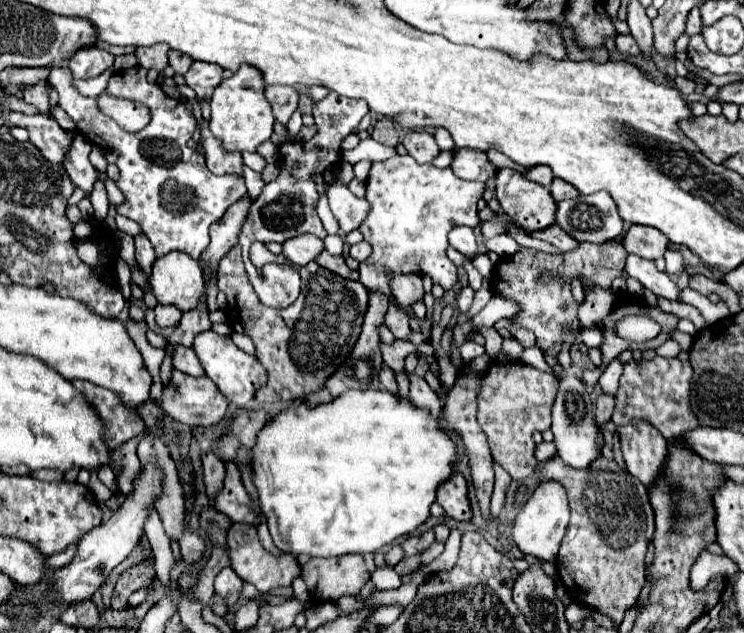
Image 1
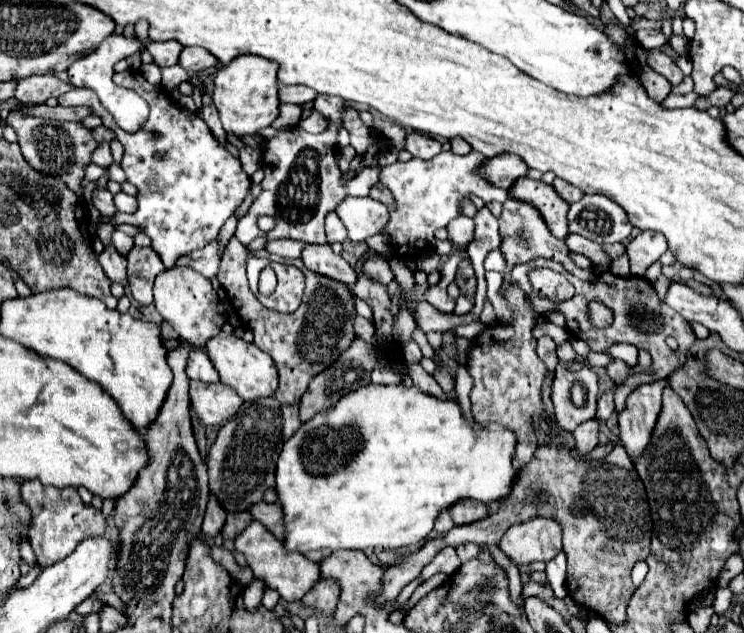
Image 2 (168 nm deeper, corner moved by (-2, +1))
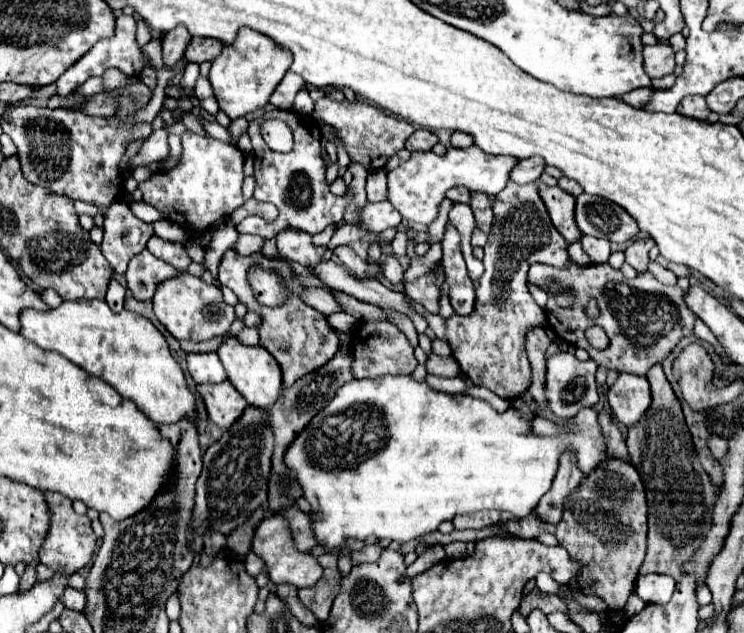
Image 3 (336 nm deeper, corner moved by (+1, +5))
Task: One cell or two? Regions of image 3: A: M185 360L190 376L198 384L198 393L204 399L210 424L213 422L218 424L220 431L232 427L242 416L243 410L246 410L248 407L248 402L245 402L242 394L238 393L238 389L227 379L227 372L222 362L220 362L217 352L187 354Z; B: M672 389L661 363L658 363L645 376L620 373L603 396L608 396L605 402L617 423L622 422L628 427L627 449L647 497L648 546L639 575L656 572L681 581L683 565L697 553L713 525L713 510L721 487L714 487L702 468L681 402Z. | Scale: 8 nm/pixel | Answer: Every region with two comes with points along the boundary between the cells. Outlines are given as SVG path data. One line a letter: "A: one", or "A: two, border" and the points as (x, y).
A: two, border (226, 379), (219, 383), (200, 383), (198, 385)
B: two, border (645, 376), (650, 390), (650, 402), (641, 416), (628, 427)

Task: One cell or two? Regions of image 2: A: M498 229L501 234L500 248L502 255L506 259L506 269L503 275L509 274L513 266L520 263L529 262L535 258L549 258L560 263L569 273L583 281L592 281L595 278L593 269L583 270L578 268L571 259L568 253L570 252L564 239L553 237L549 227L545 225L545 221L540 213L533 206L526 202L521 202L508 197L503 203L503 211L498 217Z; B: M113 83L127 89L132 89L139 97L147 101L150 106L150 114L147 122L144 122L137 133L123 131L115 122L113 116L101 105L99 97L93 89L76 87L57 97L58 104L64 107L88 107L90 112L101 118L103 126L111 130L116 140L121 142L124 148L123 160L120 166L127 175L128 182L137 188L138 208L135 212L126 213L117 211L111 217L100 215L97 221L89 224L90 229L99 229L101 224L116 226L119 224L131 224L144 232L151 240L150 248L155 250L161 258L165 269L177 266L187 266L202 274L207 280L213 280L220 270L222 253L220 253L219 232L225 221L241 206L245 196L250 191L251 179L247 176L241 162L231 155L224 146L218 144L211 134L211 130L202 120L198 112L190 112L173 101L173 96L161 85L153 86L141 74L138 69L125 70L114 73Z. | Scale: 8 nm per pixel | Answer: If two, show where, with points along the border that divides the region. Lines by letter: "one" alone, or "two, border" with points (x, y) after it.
A: one
B: two, border (217, 237), (199, 249), (181, 255), (176, 260), (176, 264)

